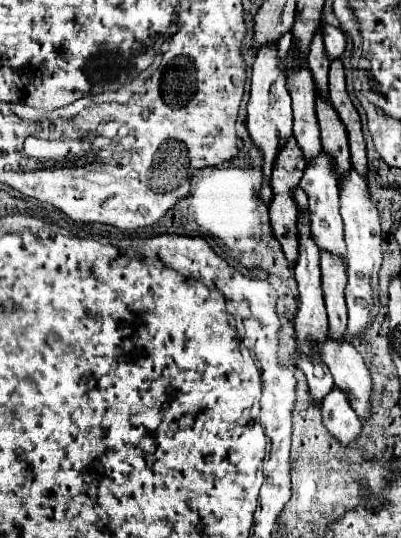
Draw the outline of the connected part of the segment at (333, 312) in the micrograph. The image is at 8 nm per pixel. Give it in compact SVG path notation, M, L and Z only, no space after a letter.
M328 251L320 253L320 271L322 271L322 291L324 303L330 321L330 337L342 339L346 331L346 263L342 257L336 257Z

